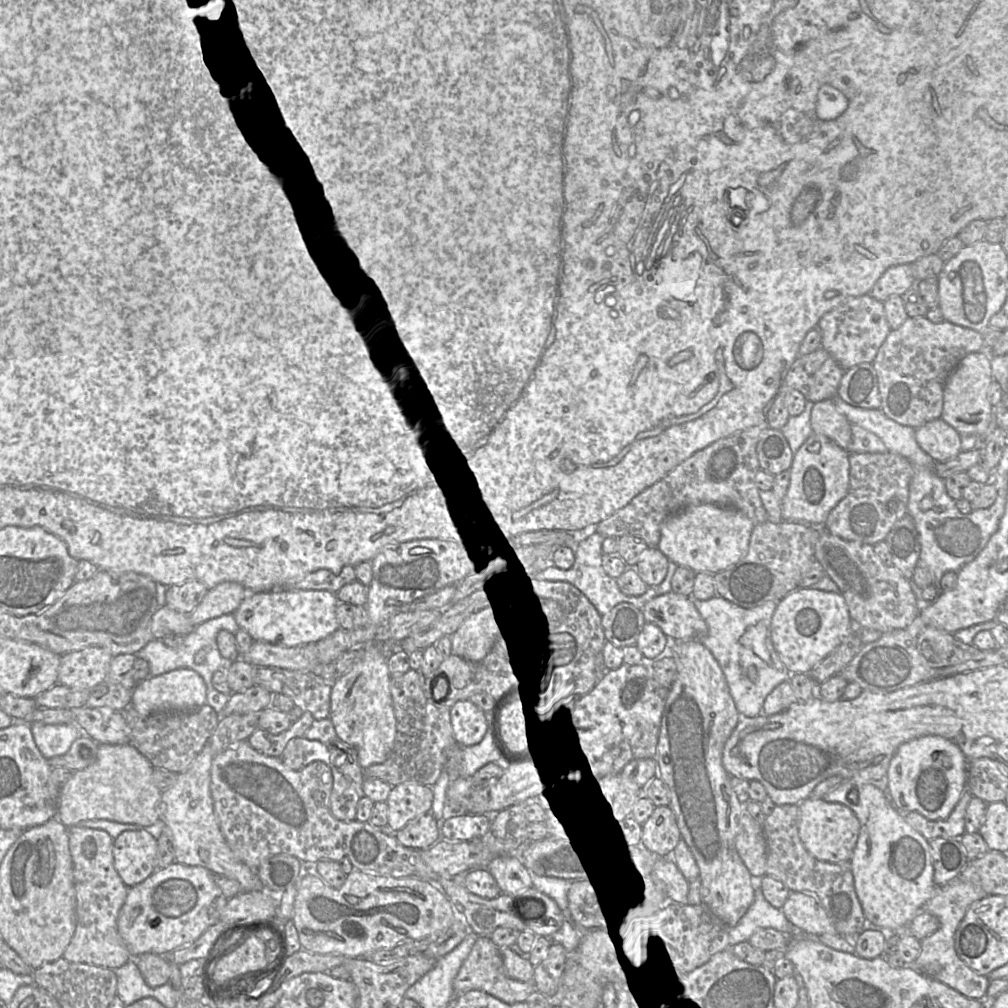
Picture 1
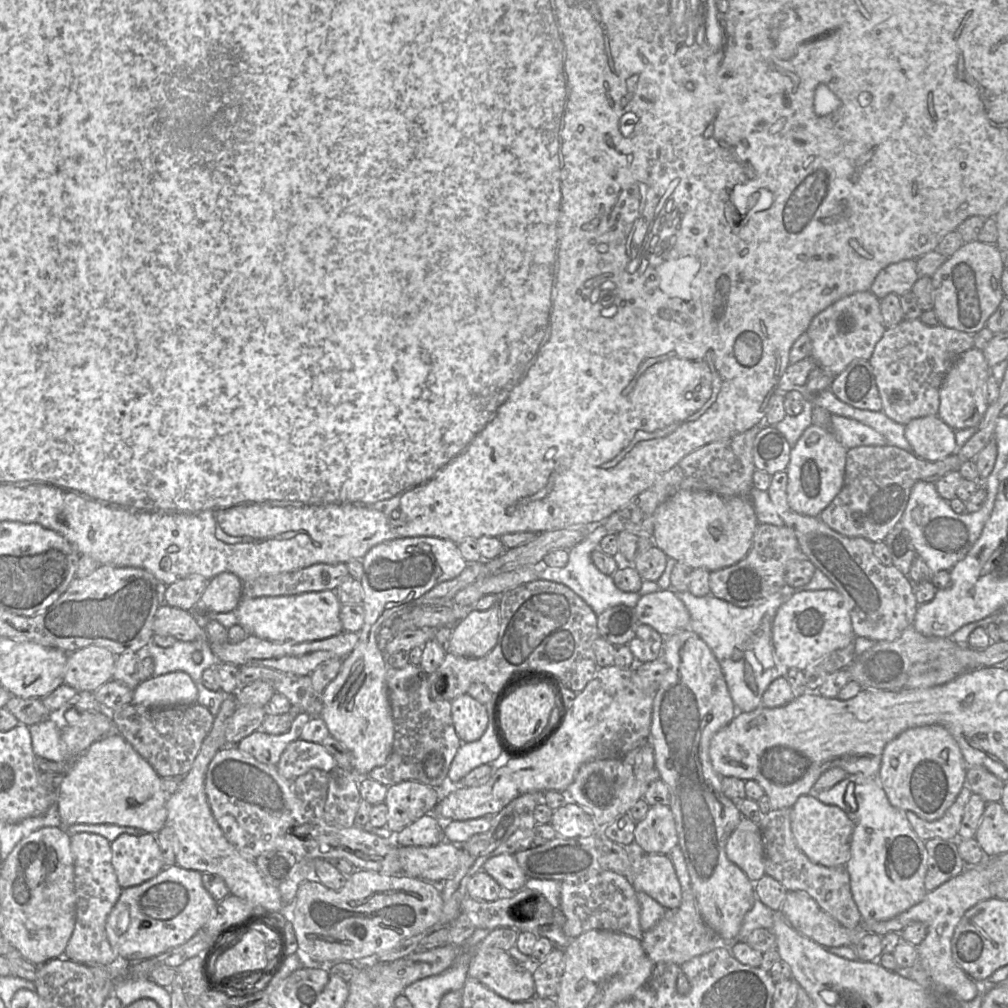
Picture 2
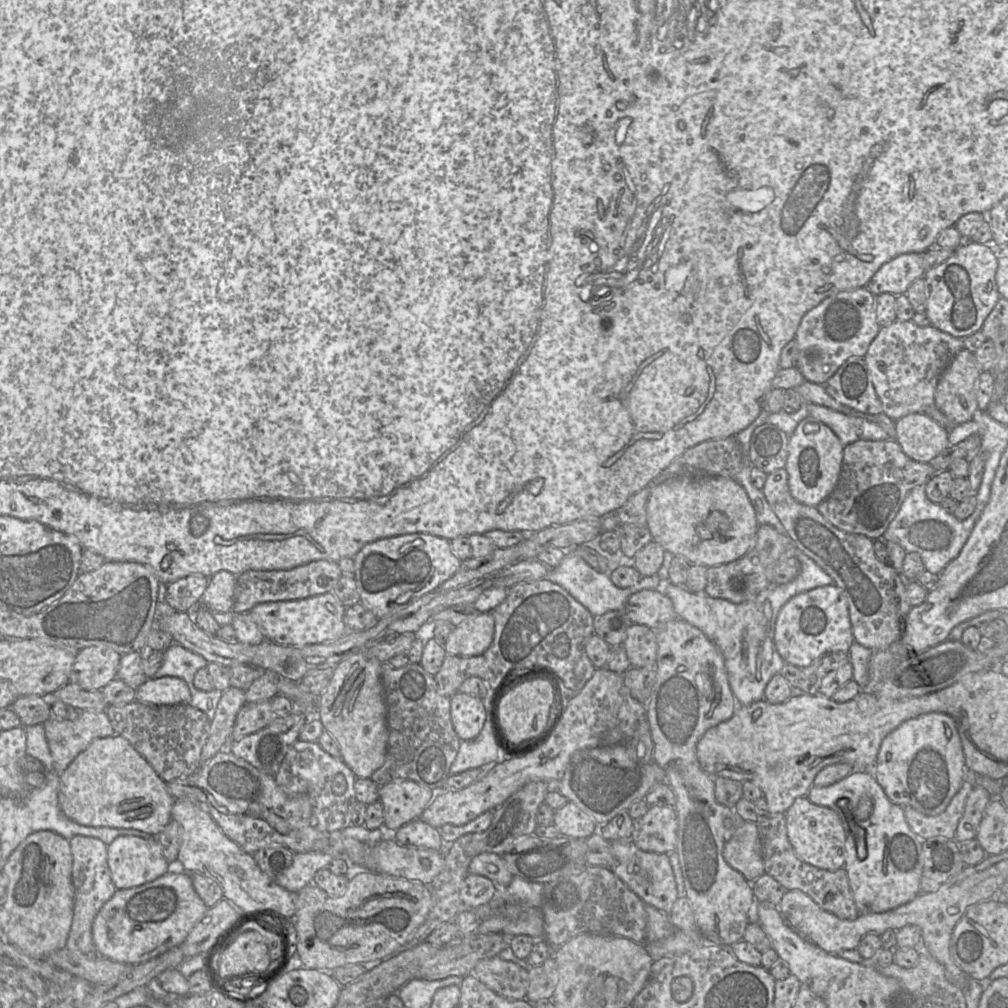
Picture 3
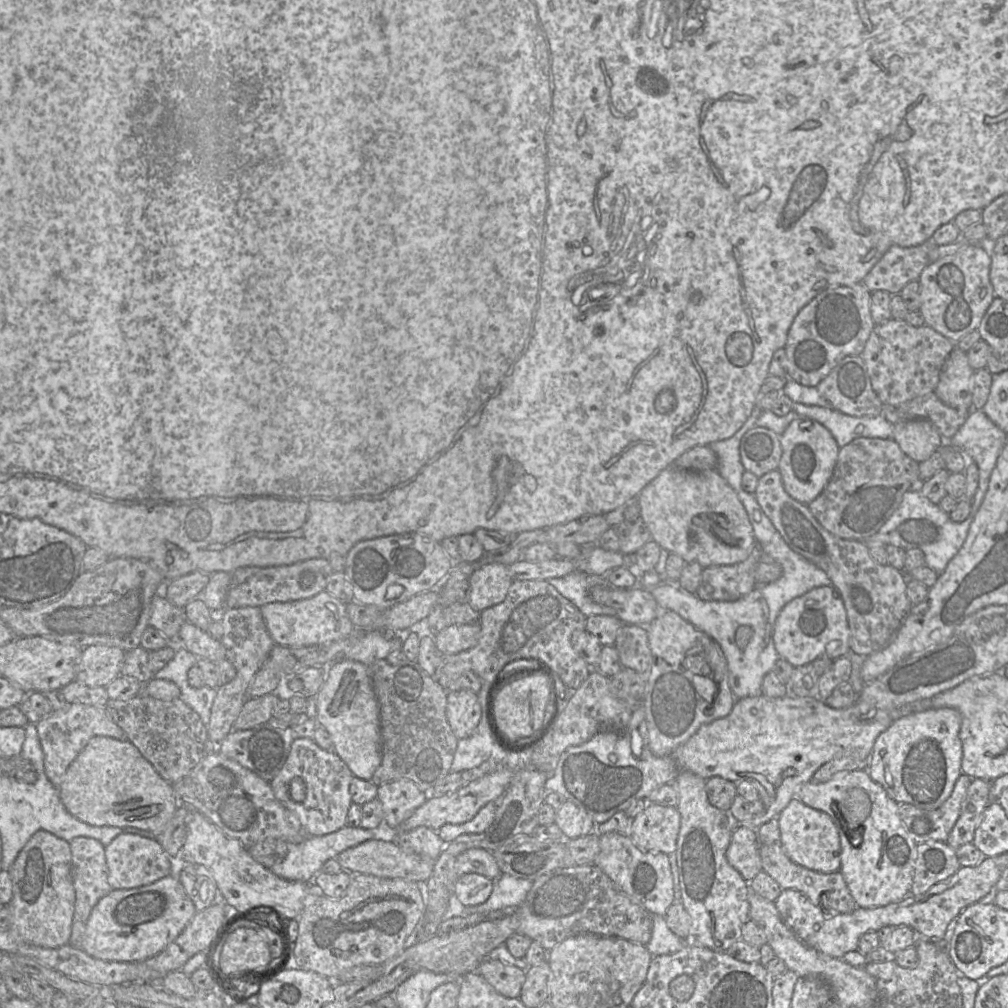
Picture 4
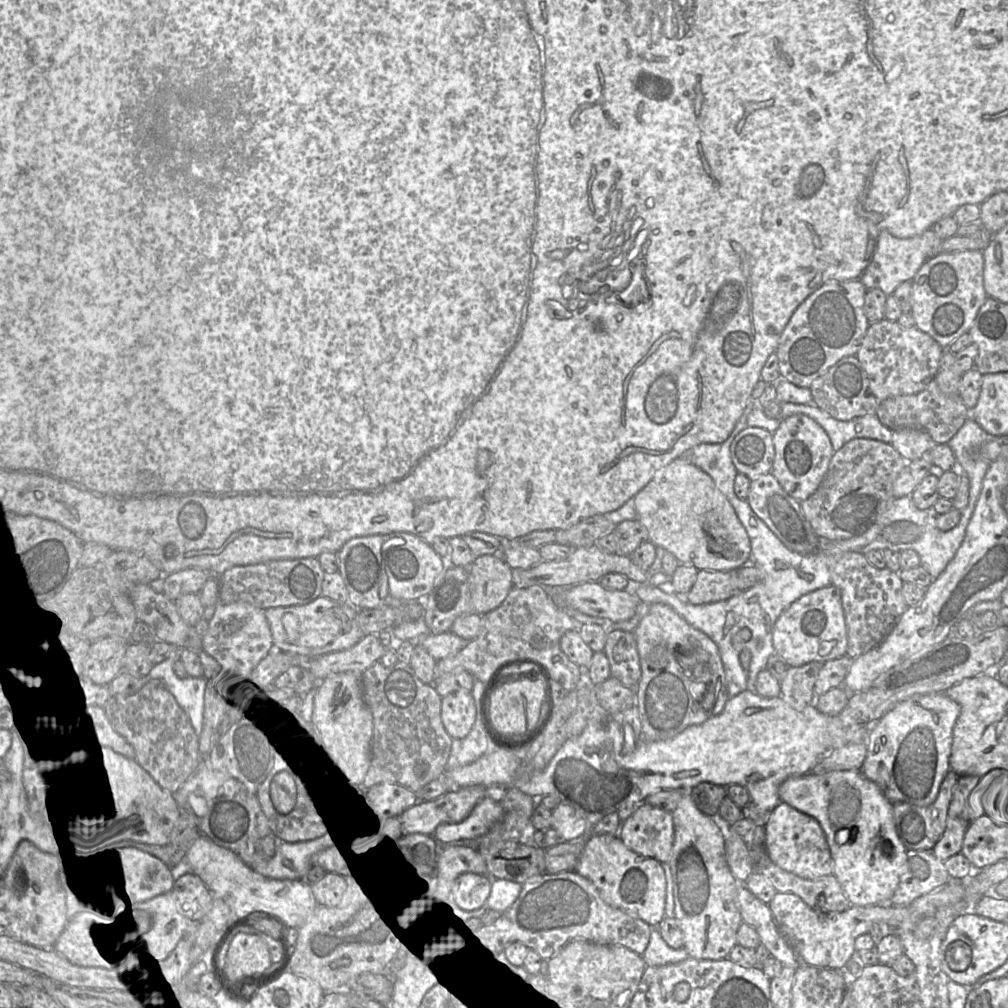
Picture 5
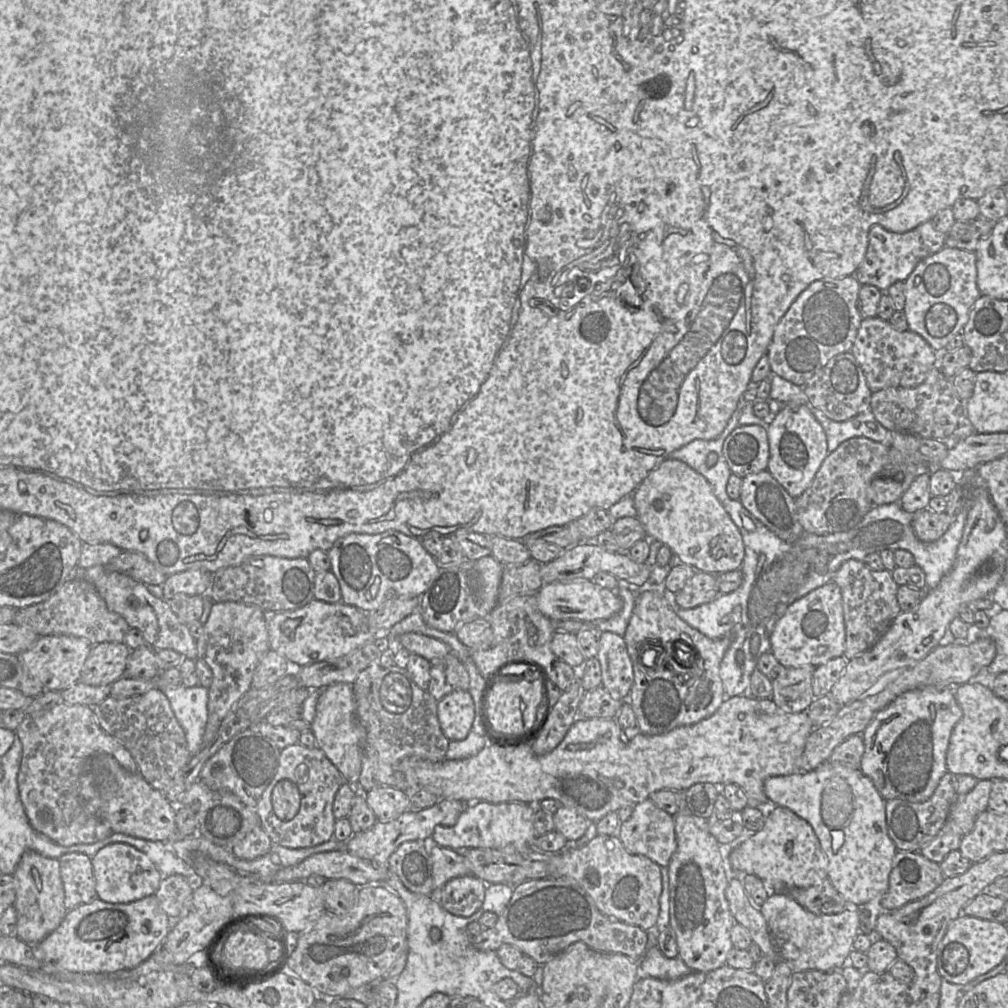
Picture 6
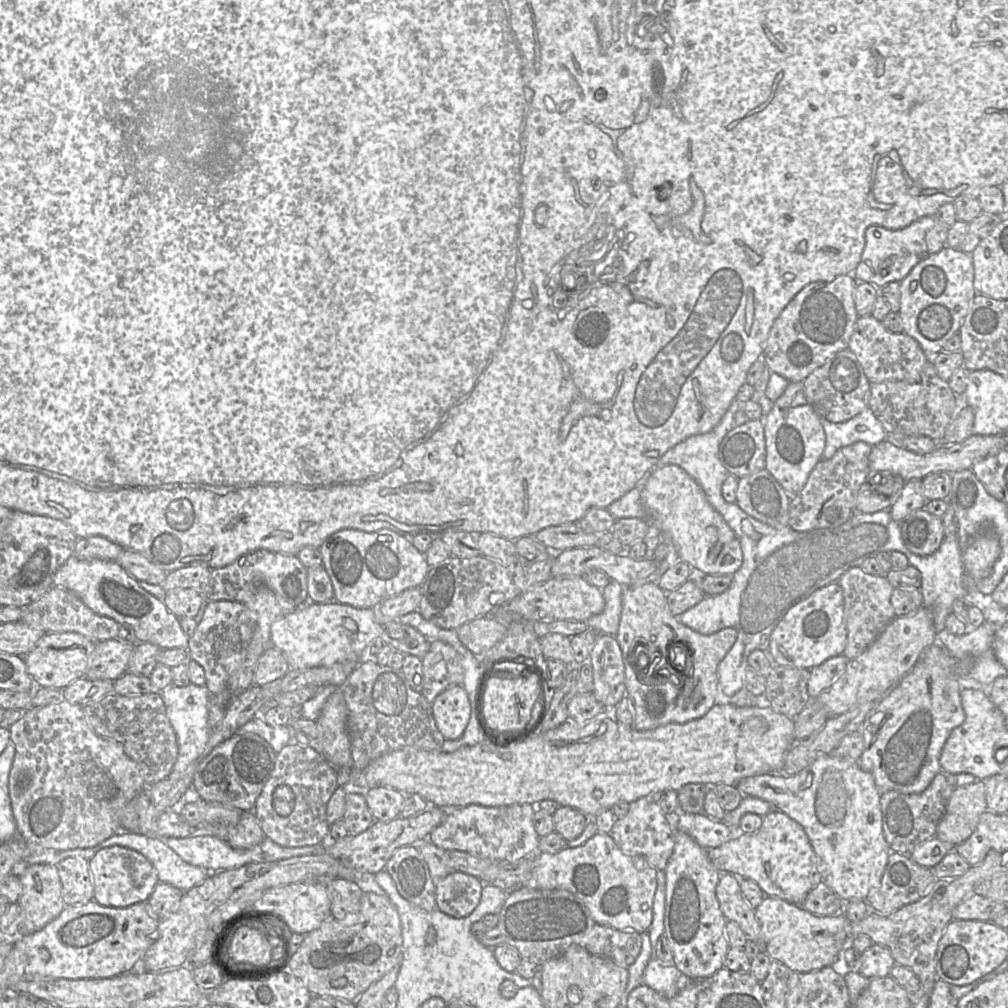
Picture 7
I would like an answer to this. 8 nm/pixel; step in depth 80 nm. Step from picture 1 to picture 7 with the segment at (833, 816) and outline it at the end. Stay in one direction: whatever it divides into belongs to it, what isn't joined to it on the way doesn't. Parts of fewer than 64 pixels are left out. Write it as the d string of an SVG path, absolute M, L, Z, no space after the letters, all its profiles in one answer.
M778 809L763 817L757 831L745 834L733 832L733 838L729 841L708 849L708 856L718 871L753 880L766 897L779 898L796 905L800 905L808 892L822 882L819 858L803 827Z

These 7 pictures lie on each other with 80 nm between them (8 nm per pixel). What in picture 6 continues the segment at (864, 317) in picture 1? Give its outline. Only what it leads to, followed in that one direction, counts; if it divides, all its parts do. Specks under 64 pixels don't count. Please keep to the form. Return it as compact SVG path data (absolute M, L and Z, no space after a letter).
M854 275L811 283L775 328L766 353L772 375L803 388L831 358L850 352L863 320L859 311L861 286Z

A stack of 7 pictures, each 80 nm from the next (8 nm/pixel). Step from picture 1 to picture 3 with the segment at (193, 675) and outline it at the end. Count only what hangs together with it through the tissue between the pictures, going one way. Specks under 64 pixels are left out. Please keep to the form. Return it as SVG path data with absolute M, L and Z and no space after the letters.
M178 677L149 678L136 689L135 700L144 704L189 703L191 698L187 683Z

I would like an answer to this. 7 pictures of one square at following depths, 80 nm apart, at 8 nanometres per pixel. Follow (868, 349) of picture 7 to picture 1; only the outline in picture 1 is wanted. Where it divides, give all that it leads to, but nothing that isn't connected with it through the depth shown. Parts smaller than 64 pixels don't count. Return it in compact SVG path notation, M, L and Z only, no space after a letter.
M926 316L908 317L895 330L891 330L872 362L878 378L883 413L899 424L918 428L927 422L941 418L944 384L967 354L987 351L980 332L948 321L933 323Z

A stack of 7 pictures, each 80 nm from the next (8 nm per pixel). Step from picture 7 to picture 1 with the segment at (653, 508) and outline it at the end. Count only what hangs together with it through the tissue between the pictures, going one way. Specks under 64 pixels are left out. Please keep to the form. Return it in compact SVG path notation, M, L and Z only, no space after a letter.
M712 503L687 506L670 516L661 526L657 548L670 561L712 575L740 561L748 551L755 524L742 511Z

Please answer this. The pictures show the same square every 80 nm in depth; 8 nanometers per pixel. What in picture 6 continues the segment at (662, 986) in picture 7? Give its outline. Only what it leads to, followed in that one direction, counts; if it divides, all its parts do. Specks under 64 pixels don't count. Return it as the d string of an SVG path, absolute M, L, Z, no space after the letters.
M657 946L648 949L639 962L639 978L651 977L673 981L685 977L691 972L680 958L665 957Z

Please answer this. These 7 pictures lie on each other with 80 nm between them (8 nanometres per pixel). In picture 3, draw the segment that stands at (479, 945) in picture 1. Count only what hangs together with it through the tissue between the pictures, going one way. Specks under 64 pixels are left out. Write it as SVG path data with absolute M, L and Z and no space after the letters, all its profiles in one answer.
M498 955L479 961L470 974L502 997L511 1000L526 998L528 971L514 962L503 960Z

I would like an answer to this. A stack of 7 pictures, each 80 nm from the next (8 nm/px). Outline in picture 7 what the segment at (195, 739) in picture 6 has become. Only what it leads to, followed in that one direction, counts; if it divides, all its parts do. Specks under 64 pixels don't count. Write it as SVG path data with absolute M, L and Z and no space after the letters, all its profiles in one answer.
M190 683L184 687L168 686L160 691L167 717L176 733L178 756L172 772L184 772L187 767L197 763L204 756L212 730L208 724L208 705L210 694L206 686Z

